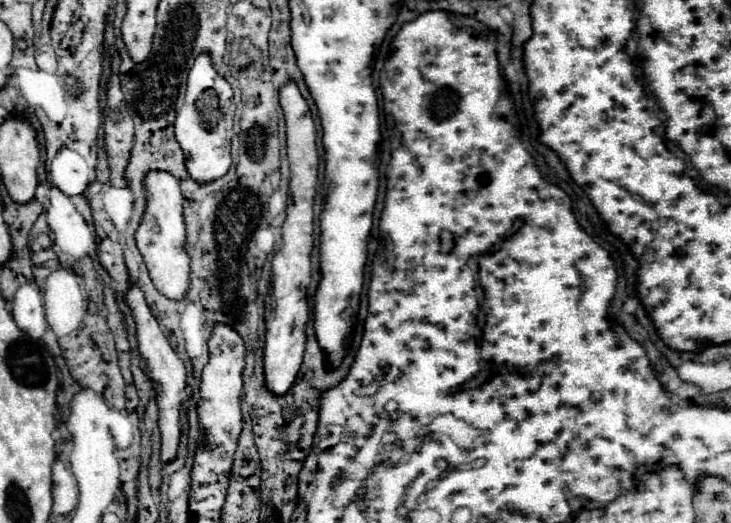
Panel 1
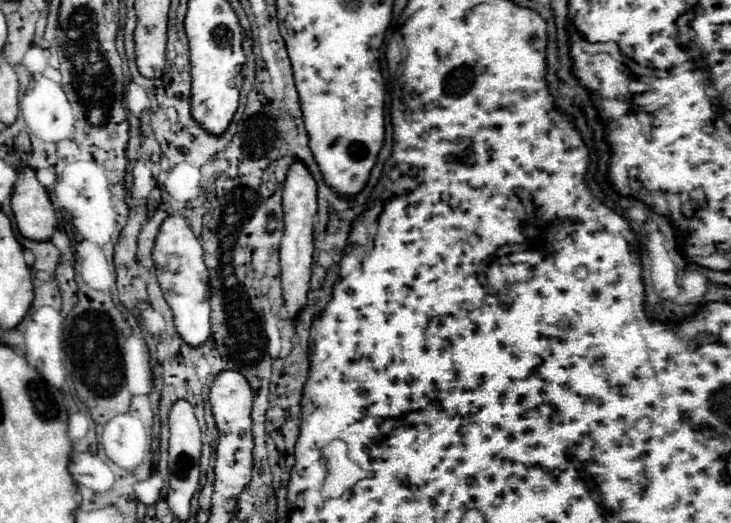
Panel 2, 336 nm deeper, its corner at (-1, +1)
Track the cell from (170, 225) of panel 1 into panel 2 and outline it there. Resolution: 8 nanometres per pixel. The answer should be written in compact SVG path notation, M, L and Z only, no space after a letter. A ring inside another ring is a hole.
M171 214L161 222L159 234L155 240L155 248L153 248L153 262L157 268L159 286L165 294L167 304L173 310L177 332L191 346L203 344L211 334L209 276L207 276L207 268L203 264L203 248L201 248L199 240L195 238L189 222L183 216Z

